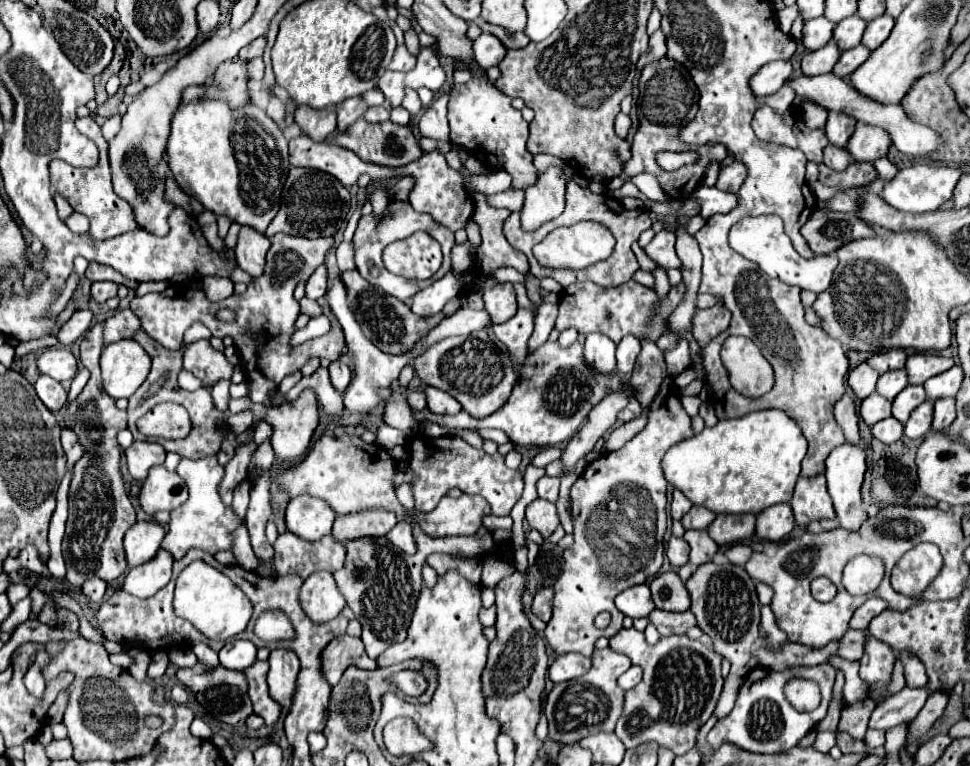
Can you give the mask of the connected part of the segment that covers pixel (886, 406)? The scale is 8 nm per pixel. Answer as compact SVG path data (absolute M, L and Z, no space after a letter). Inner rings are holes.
M874 393L874 395L870 395L870 397L866 397L862 401L862 405L860 405L860 417L864 419L864 423L868 427L872 427L874 423L878 423L878 421L882 421L882 419L892 415L890 407L892 407L892 403L888 399L884 399L882 395Z

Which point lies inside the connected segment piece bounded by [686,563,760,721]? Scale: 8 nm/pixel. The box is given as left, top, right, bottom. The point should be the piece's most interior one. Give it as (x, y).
(724, 600)

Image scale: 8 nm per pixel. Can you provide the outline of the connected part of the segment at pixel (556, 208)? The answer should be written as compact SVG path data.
M550 167L544 171L536 185L524 191L524 207L520 211L520 223L524 231L536 231L540 225L556 219L564 211L566 177L562 169Z

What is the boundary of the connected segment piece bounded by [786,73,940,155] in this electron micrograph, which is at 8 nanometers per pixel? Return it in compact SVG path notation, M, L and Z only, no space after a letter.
M832 73L816 75L816 77L790 79L786 85L792 87L794 93L796 93L792 107L802 107L802 103L808 101L808 103L818 103L818 105L824 107L826 111L844 111L846 115L854 117L854 119L860 121L860 123L874 125L874 127L882 127L884 131L888 131L892 143L894 143L902 153L924 155L924 153L934 151L934 149L940 145L938 133L932 131L932 129L926 127L926 125L920 125L920 123L910 121L908 115L906 115L906 111L904 111L900 105L882 105L882 103L876 103L876 101L872 101L872 99L866 99L864 95L860 95L858 91L854 91L844 79L840 79L840 77L832 75Z

